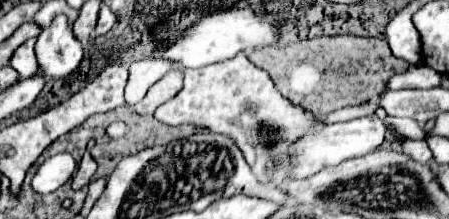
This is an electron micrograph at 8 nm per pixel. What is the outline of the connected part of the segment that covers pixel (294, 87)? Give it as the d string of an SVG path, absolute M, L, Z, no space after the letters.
M354 35L306 39L306 41L292 43L288 47L266 47L266 49L248 53L248 57L254 65L268 71L274 85L278 85L278 91L286 99L290 99L294 105L300 105L302 109L306 109L314 115L326 115L332 109L340 109L346 105L362 105L362 103L370 101L372 97L380 97L384 91L388 91L386 79L390 79L394 73L404 73L404 69L410 67L410 65L406 65L406 61L392 55L392 51L384 39L354 37Z

